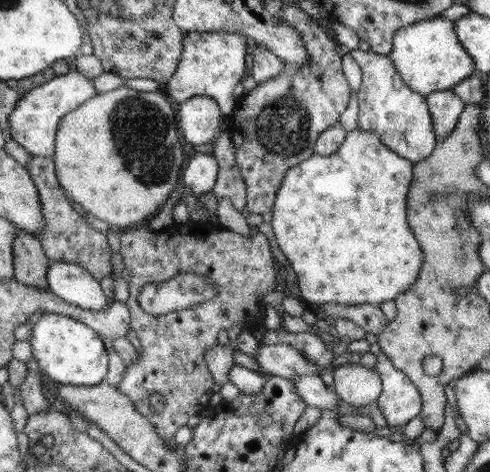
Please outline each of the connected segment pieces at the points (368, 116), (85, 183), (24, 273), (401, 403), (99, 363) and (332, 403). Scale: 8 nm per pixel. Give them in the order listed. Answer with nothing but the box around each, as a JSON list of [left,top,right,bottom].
[[349,49,438,163],[54,87,184,229],[12,229,52,290],[374,352,421,429],[29,313,108,386],[292,376,341,412]]

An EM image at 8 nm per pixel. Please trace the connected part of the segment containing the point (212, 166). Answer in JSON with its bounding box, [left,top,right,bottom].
[182,152,218,195]

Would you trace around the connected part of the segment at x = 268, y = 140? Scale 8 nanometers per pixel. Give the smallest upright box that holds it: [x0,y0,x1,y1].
[228,5,351,215]

